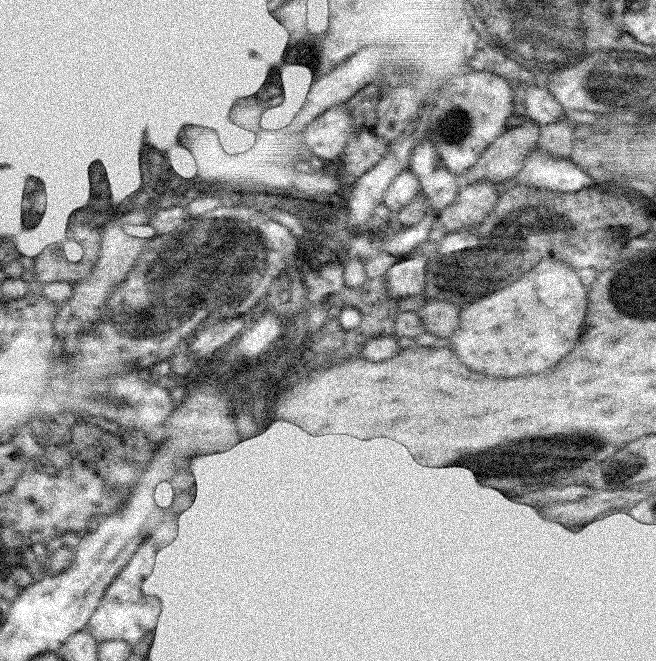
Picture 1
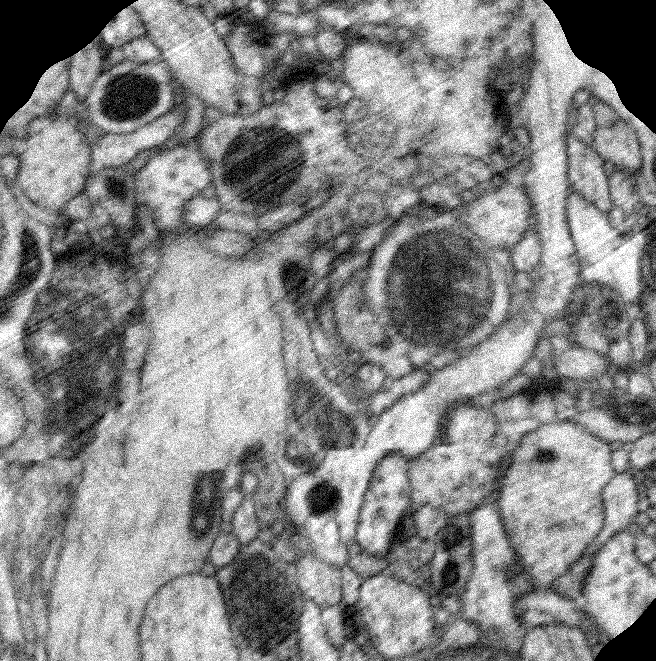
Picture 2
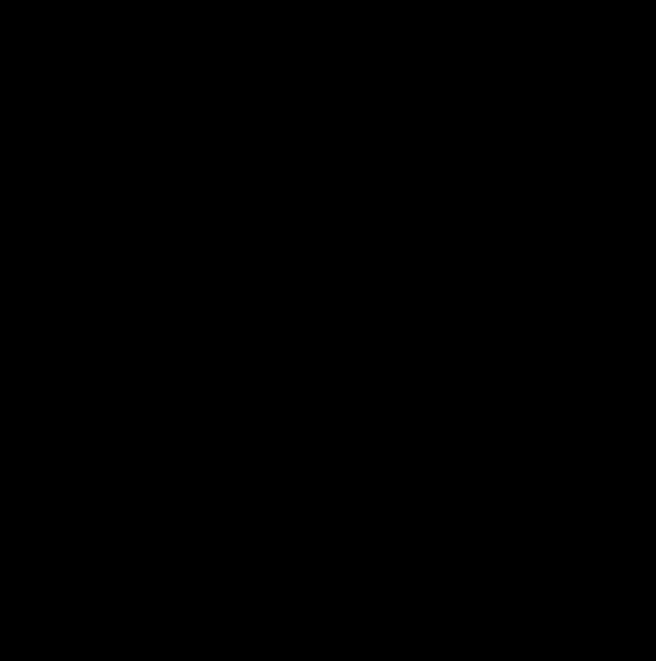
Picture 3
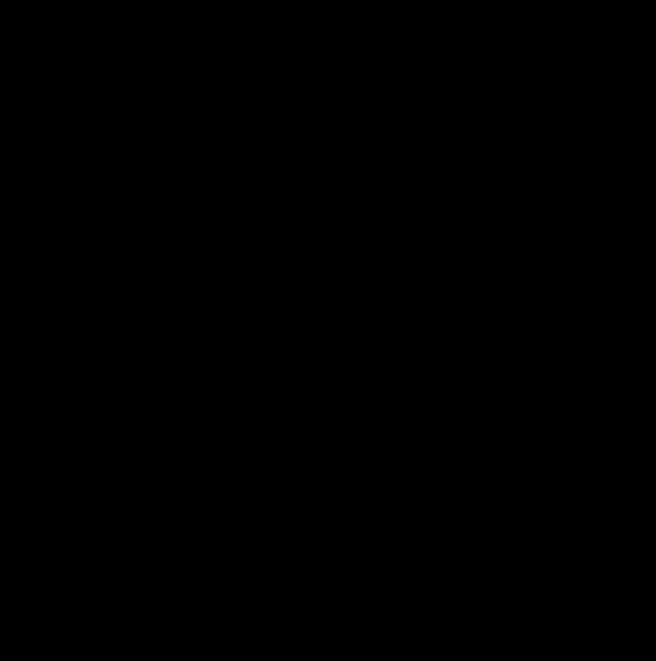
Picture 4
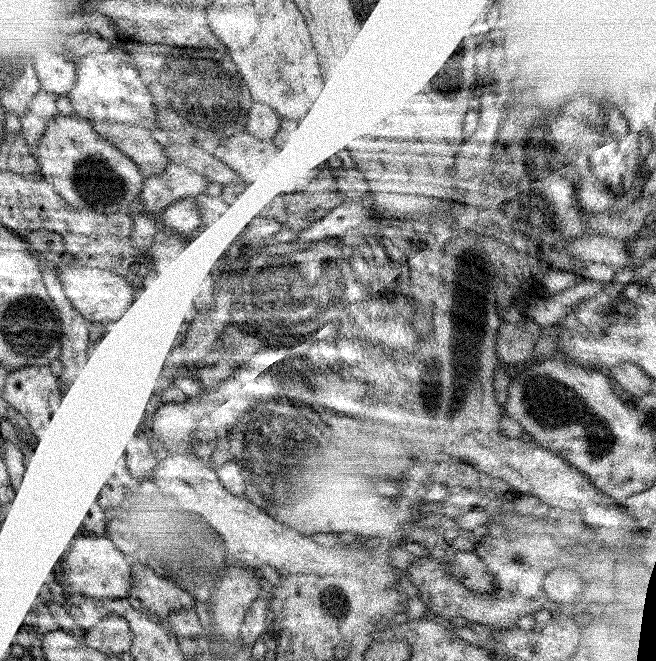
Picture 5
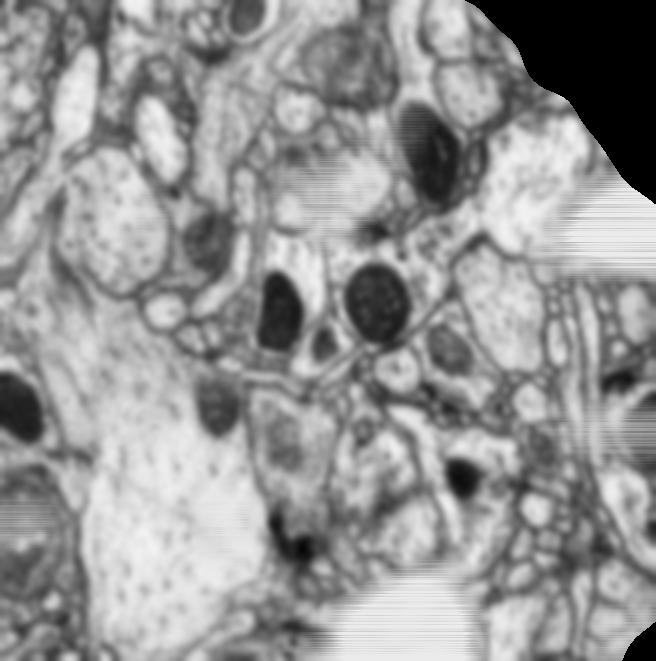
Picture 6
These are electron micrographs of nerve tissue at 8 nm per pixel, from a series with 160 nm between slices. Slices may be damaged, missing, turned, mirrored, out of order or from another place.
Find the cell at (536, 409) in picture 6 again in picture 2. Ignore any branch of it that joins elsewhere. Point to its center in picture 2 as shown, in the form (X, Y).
(585, 364)

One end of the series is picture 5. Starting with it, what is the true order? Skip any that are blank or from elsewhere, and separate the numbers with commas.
5, 1, 2, 6

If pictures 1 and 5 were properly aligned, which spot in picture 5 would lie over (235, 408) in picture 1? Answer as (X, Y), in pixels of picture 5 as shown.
(399, 373)

